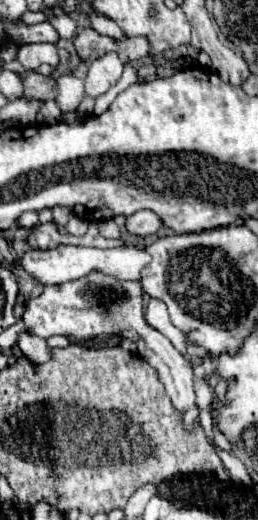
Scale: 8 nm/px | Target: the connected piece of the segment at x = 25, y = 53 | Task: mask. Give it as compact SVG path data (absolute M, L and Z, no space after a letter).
M24 44L20 46L16 60L28 70L36 70L44 62L58 66L58 52L54 44Z

